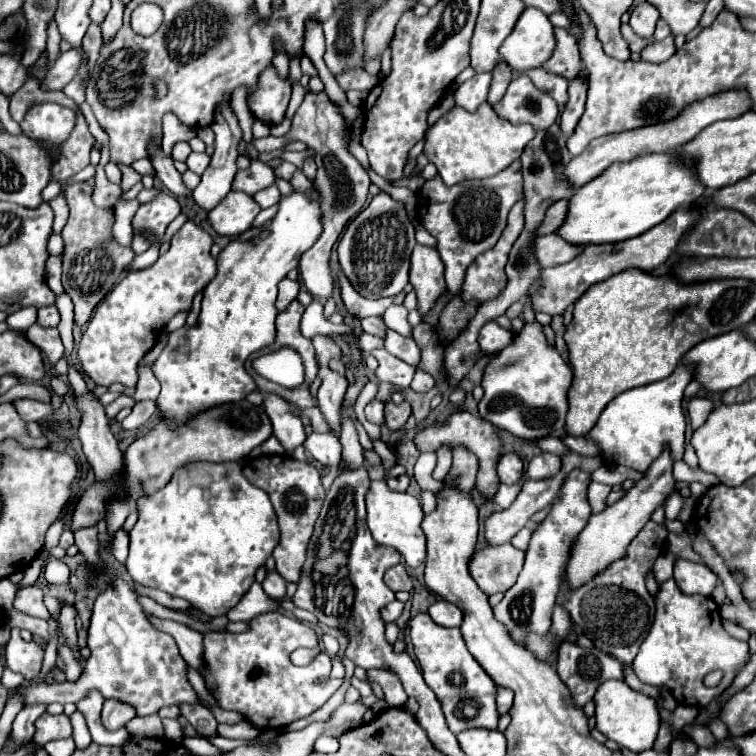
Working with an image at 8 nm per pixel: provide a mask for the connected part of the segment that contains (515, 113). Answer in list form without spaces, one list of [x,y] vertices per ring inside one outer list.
[[[517,76],[507,94],[493,106],[493,110],[509,122],[527,122],[535,128],[549,128],[559,114],[559,108],[551,96],[537,90],[529,76]]]

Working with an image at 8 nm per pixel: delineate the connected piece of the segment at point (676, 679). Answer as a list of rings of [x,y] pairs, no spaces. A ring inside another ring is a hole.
[[[673,578],[659,584],[659,590],[655,594],[653,626],[633,660],[633,672],[641,682],[651,686],[667,686],[679,704],[703,708],[713,696],[731,686],[733,678],[737,676],[737,672],[741,672],[747,660],[747,642],[731,638],[723,630],[713,598],[683,594]],[[713,670],[721,670],[723,678],[717,686],[709,688],[703,684],[703,678]]]

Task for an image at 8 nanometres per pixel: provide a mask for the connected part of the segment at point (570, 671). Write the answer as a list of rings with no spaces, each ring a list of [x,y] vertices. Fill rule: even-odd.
[[[563,640],[559,644],[557,674],[567,684],[567,688],[571,690],[571,696],[573,696],[575,704],[583,706],[585,702],[589,702],[595,696],[597,688],[605,680],[625,680],[625,664],[619,662],[617,658],[613,658],[613,656],[597,650],[597,648],[581,648],[581,646],[575,646],[573,642]]]

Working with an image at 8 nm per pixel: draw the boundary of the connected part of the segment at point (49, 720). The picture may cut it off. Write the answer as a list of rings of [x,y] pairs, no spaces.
[[[41,714],[37,718],[37,724],[35,724],[35,736],[33,736],[33,742],[37,746],[45,746],[47,742],[51,740],[61,740],[61,738],[69,738],[73,732],[73,726],[71,726],[71,720],[69,716],[65,714],[59,714],[59,716],[53,716],[53,714]]]

